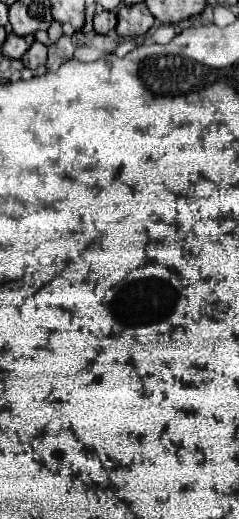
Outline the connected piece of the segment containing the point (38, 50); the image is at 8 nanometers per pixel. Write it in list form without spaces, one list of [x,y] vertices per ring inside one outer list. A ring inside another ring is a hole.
[[[36,42],[24,56],[22,56],[22,62],[24,62],[24,68],[30,68],[32,70],[32,74],[36,74],[36,70],[40,68],[40,66],[44,66],[46,64],[46,46],[44,44],[40,44],[40,42]]]

